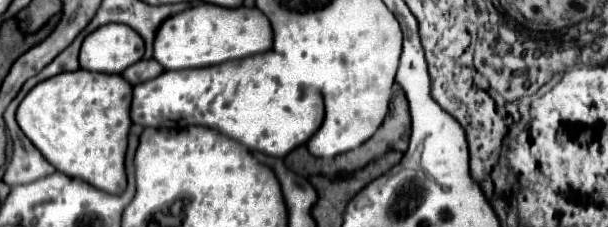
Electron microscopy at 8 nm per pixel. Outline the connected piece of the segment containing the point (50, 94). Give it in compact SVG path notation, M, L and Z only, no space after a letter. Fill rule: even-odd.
M77 69L35 85L17 109L17 123L57 171L119 195L127 189L125 151L131 99L133 85L121 75Z

